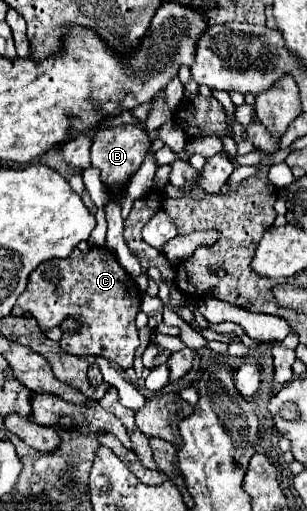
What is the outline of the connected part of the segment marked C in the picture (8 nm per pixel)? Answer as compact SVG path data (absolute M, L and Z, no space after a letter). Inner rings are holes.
M75 247L67 259L45 261L31 273L27 291L19 295L17 305L35 317L41 331L59 327L69 315L83 321L77 333L63 333L63 341L59 343L63 351L73 355L103 355L121 369L133 367L139 347L135 315L141 309L141 293L135 279L107 247L91 247L85 253Z

